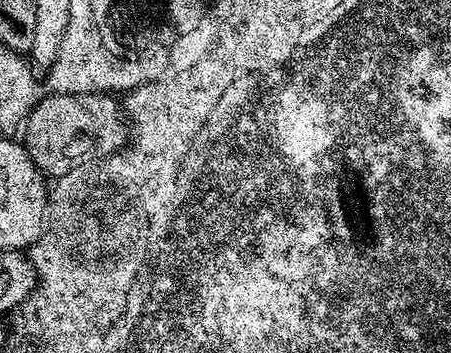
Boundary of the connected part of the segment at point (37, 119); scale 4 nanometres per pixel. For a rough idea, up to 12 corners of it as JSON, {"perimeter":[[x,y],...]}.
{"perimeter":[[48,94],[22,122],[36,169],[59,176],[126,142],[107,94]]}

